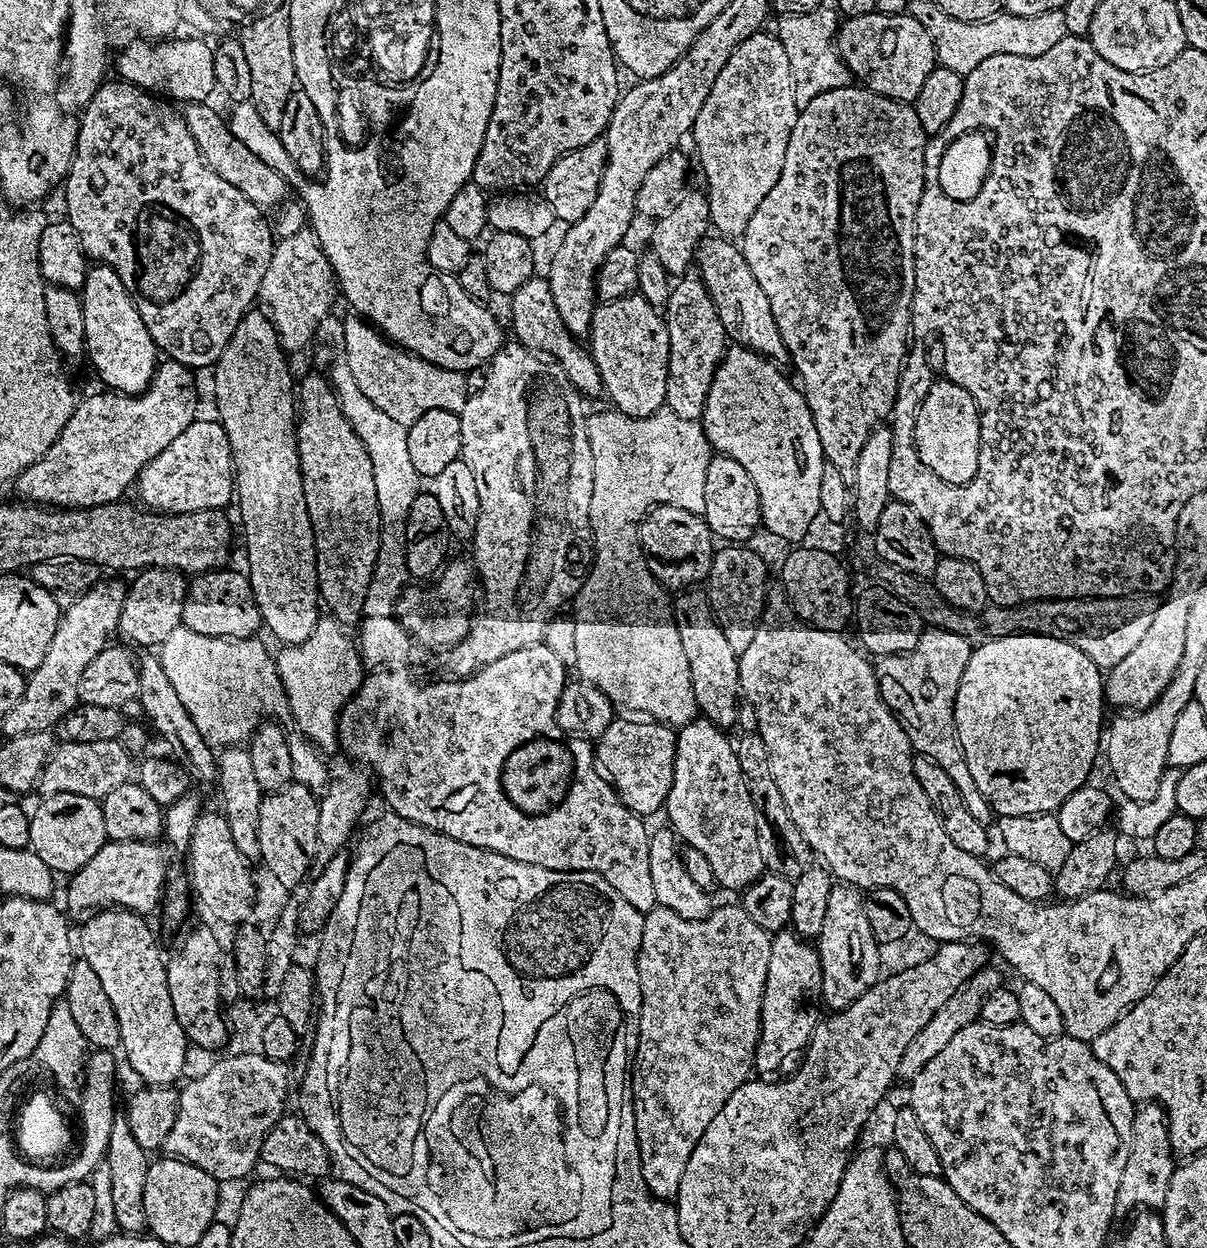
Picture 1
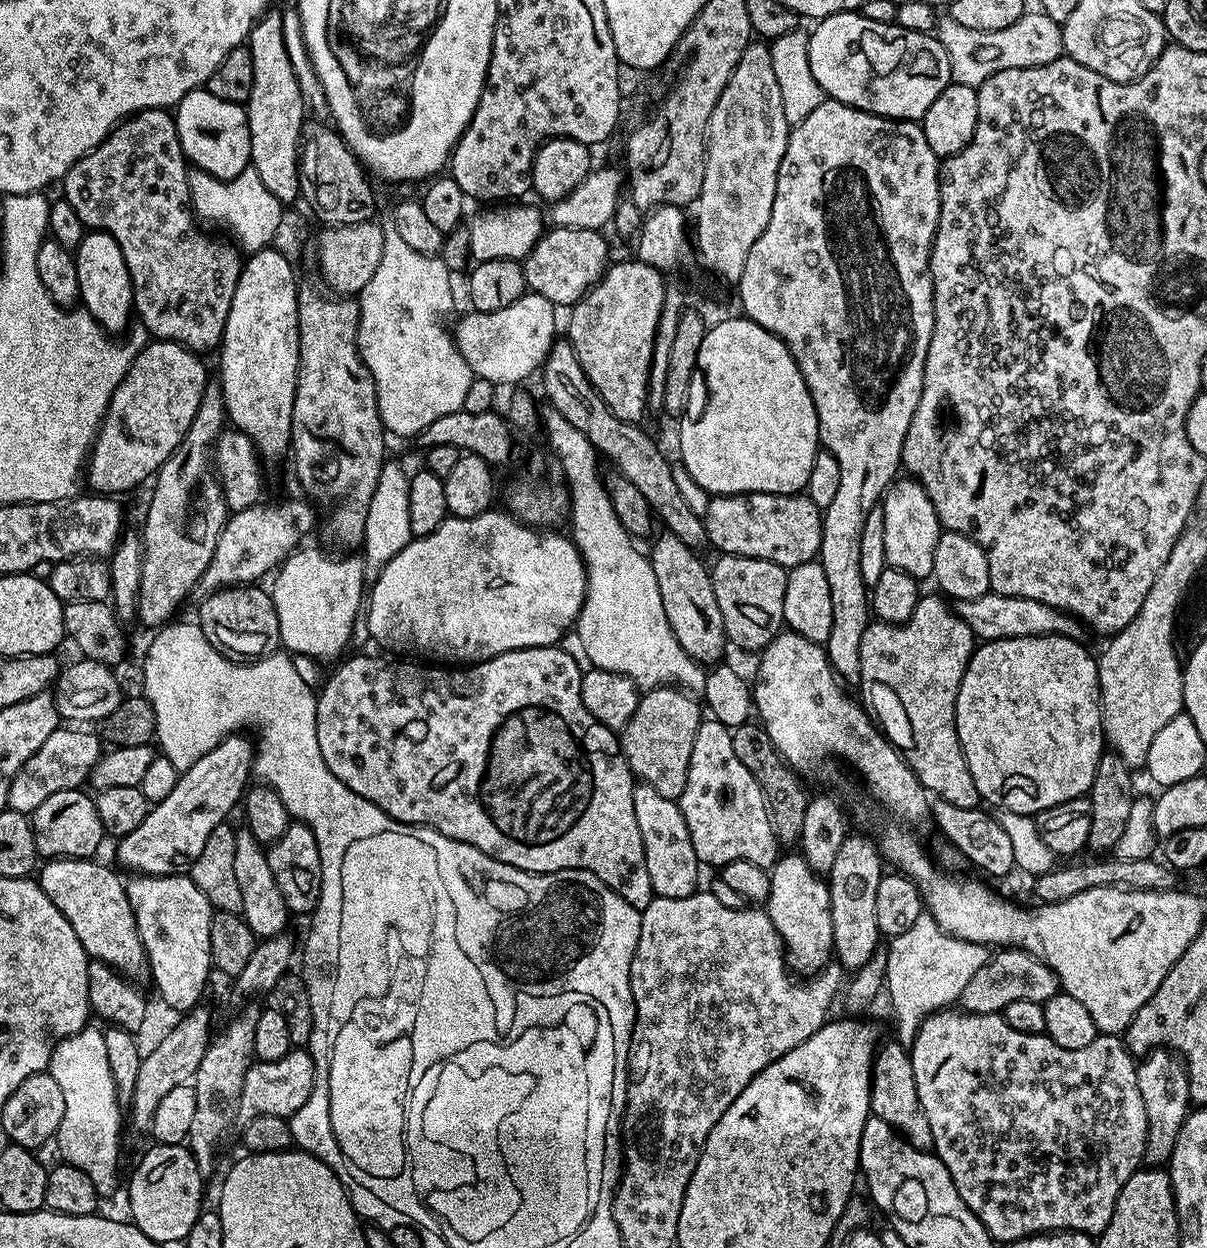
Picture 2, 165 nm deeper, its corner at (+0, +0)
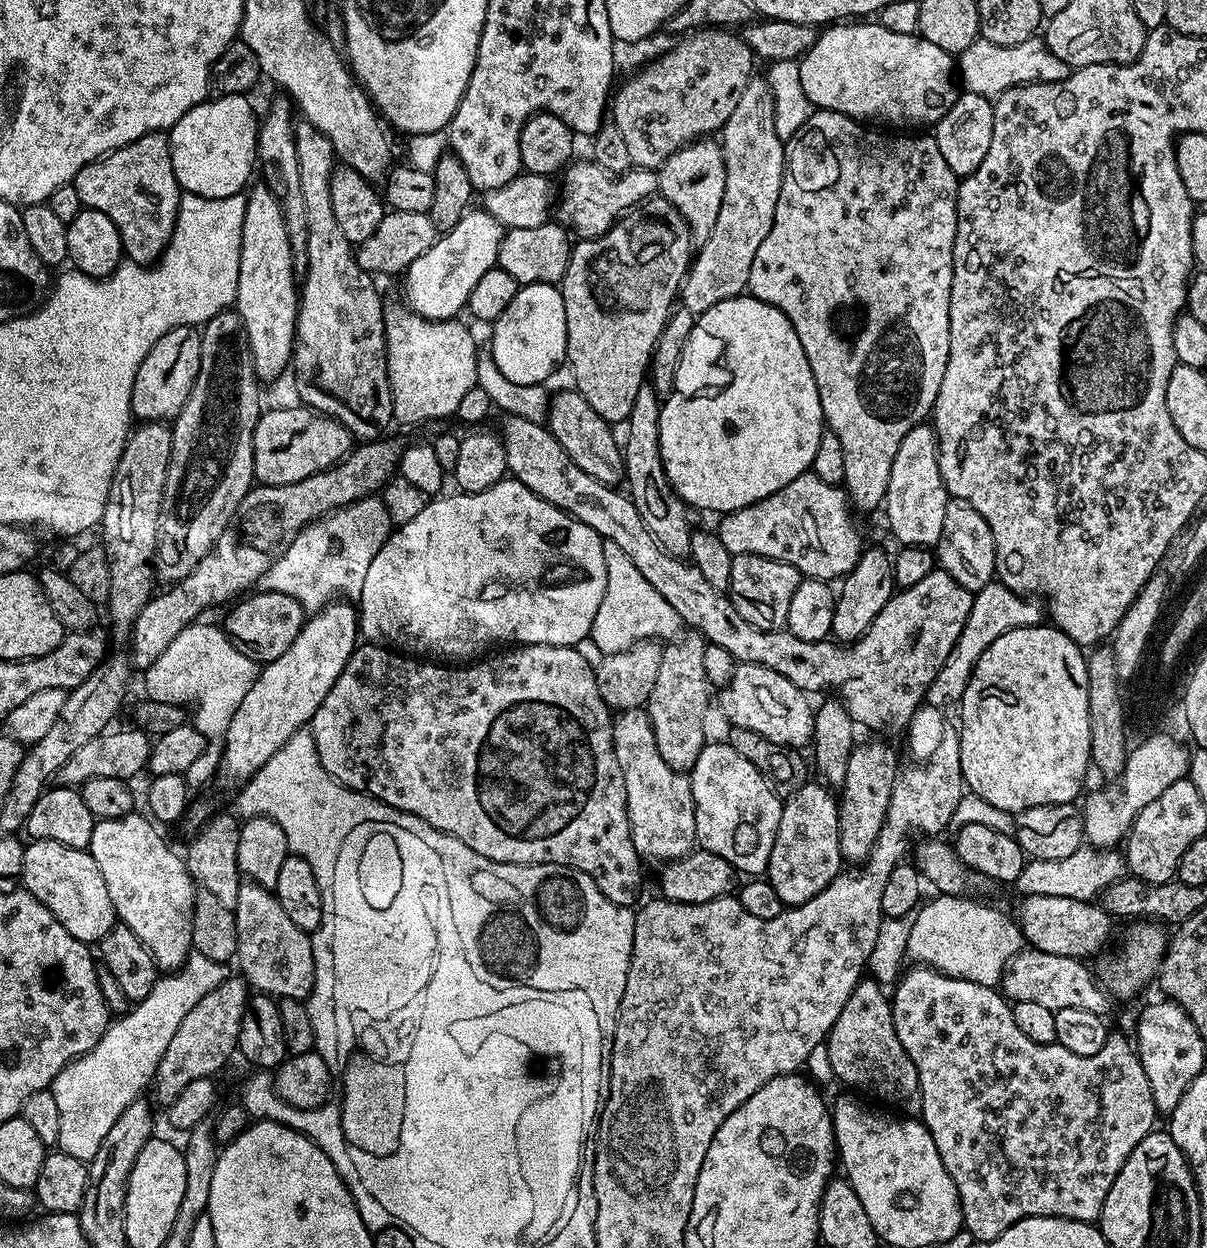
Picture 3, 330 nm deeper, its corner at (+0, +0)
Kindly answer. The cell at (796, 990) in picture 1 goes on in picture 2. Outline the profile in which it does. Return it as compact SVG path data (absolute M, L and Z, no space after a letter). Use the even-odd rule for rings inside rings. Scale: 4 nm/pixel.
M799 854L781 855L770 869L770 894L766 911L774 930L778 930L784 943L784 954L789 969L797 977L815 976L828 967L833 957L834 922L830 910L830 890L827 879L821 873L810 870L810 866Z

